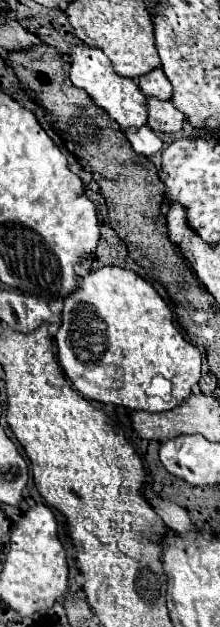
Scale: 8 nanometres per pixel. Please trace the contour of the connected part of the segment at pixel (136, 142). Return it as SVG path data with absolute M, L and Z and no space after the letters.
M145 125L143 129L137 129L137 131L125 131L125 135L131 141L135 153L145 155L145 157L155 155L163 147L163 141L153 133L153 129L149 125Z

